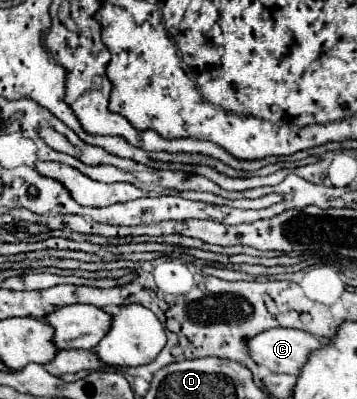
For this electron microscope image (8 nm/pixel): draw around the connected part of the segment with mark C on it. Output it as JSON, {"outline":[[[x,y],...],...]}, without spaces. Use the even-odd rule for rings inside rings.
{"outline":[[[266,329],[246,341],[248,353],[256,365],[274,373],[296,375],[308,359],[308,351],[322,347],[324,341],[316,335],[296,329]]]}

